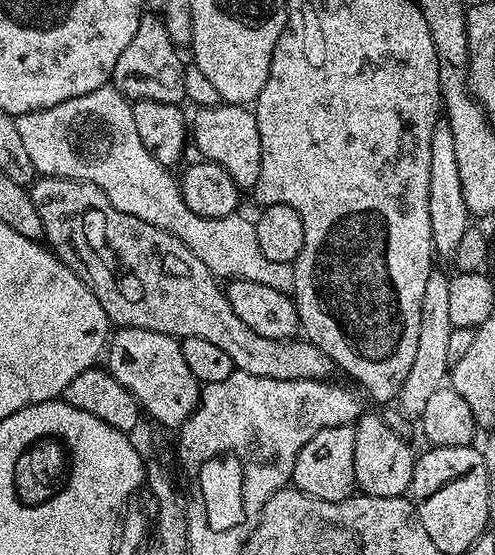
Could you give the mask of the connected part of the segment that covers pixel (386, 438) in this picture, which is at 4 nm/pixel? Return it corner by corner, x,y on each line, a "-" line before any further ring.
370,411
354,422
353,471
355,484
368,497
402,497
410,490
416,454
383,418

